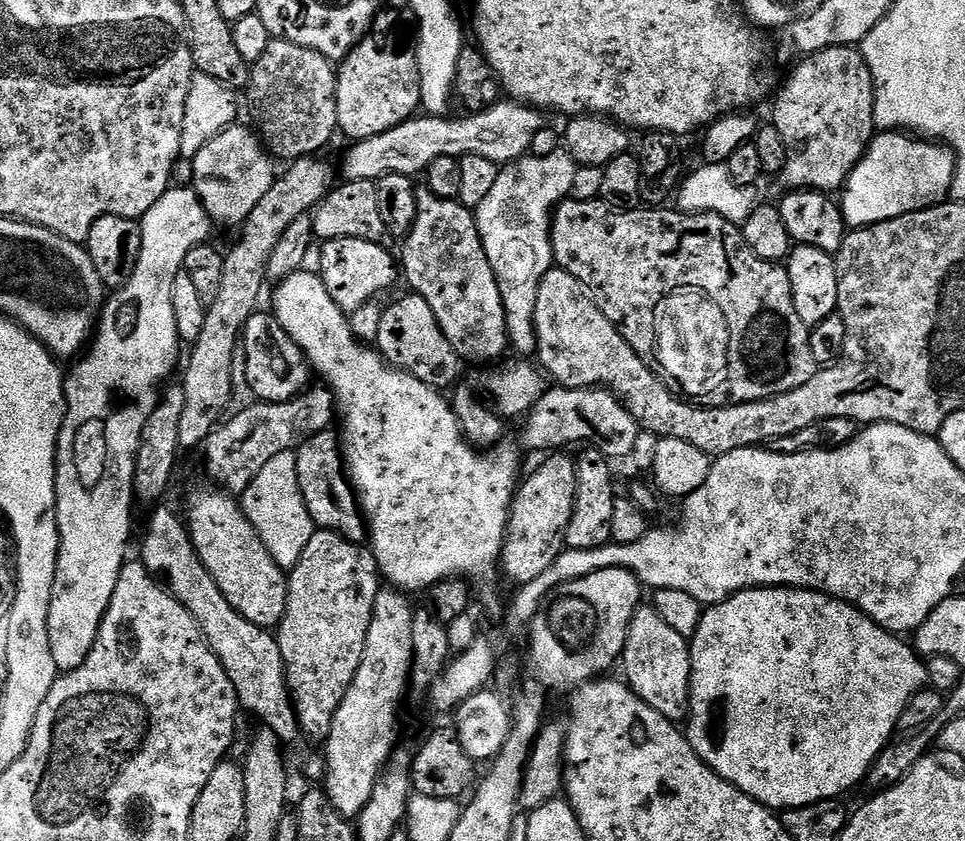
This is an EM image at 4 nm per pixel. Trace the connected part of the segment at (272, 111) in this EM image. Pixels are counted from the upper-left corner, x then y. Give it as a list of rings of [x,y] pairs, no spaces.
[[[275,38],[262,58],[250,65],[246,95],[251,123],[277,161],[313,157],[331,142],[332,135],[337,135],[336,74],[333,61],[318,54],[318,50],[306,50],[306,46]]]

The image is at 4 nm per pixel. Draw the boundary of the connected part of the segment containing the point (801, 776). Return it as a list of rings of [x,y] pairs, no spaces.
[[[747,588],[738,594],[734,594],[730,598],[726,598],[722,602],[705,607],[702,614],[702,622],[698,622],[698,630],[690,637],[691,653],[692,653],[692,673],[689,676],[689,711],[686,719],[686,735],[688,741],[692,744],[692,749],[703,758],[706,763],[716,771],[722,779],[730,782],[738,790],[742,790],[750,798],[754,798],[765,808],[773,810],[787,810],[789,808],[801,808],[802,806],[810,806],[817,804],[823,800],[834,800],[843,797],[843,792],[848,792],[856,783],[863,781],[868,773],[872,770],[872,765],[876,763],[876,759],[880,757],[881,752],[888,747],[893,739],[892,732],[897,731],[896,723],[902,714],[902,710],[906,710],[906,702],[910,702],[910,698],[914,698],[914,694],[918,694],[921,688],[925,687],[928,681],[927,663],[918,655],[915,647],[911,643],[908,644],[907,639],[901,638],[895,632],[887,632],[882,626],[878,626],[873,620],[867,616],[862,610],[858,610],[852,604],[848,604],[845,600],[840,600],[837,596],[828,596],[824,592],[812,592],[809,588]]]

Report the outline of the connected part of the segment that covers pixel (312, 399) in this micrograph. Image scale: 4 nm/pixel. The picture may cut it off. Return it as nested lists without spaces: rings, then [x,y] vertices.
[[[309,387],[286,402],[252,402],[249,408],[242,409],[237,416],[229,415],[217,426],[202,445],[204,468],[209,478],[216,483],[213,485],[223,486],[232,494],[242,494],[258,470],[262,470],[262,466],[266,466],[274,454],[291,452],[299,448],[308,437],[329,431],[333,427],[332,419],[337,419],[338,405],[331,388],[319,387]]]

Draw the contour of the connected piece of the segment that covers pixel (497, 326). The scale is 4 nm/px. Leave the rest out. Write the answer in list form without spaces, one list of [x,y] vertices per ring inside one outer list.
[[[427,186],[417,187],[416,197],[418,218],[414,218],[414,226],[403,237],[404,249],[398,252],[403,279],[404,276],[408,279],[408,284],[412,287],[409,289],[415,295],[426,298],[430,310],[434,310],[434,318],[438,318],[438,326],[442,326],[442,334],[446,334],[446,339],[450,341],[450,346],[454,346],[461,361],[491,365],[501,359],[499,356],[504,351],[509,351],[510,345],[502,294],[498,294],[498,282],[494,278],[494,270],[490,270],[490,258],[486,258],[473,209],[464,207],[459,200],[438,198]]]

